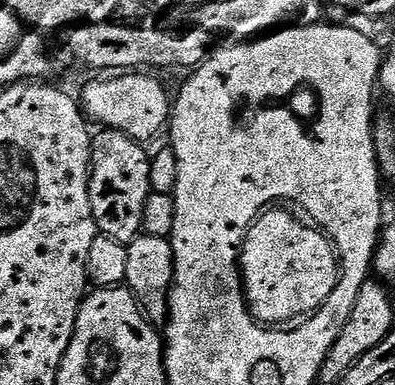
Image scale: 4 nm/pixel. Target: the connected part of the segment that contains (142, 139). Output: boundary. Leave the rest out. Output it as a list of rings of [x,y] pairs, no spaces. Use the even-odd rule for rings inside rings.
[[[127,71],[108,77],[111,77],[108,81],[91,81],[83,89],[81,105],[94,124],[96,121],[99,127],[116,129],[140,143],[147,143],[150,137],[168,128],[173,116],[173,101],[170,96],[167,98],[166,87],[155,78],[158,76]]]

